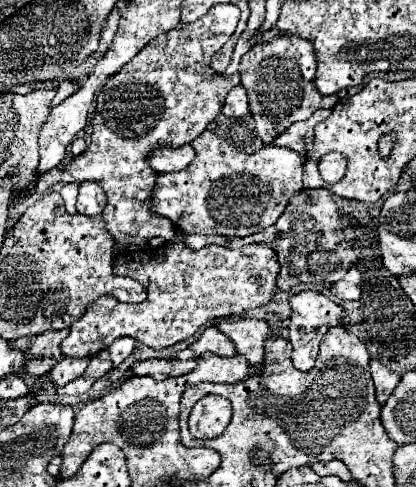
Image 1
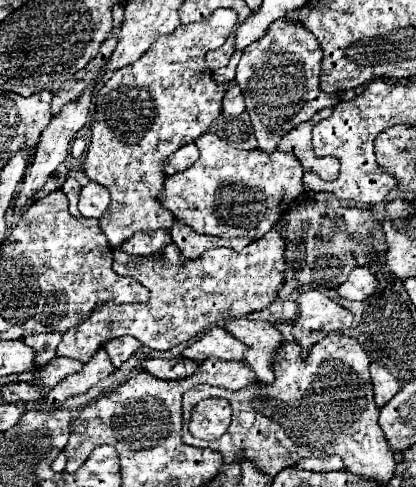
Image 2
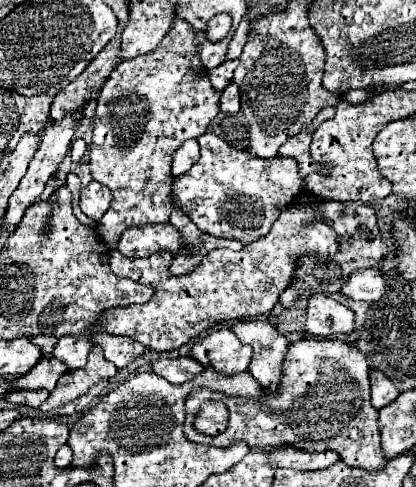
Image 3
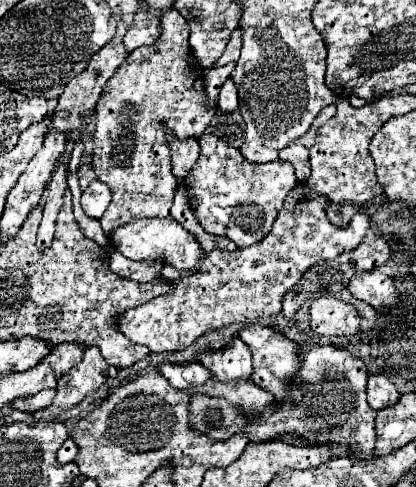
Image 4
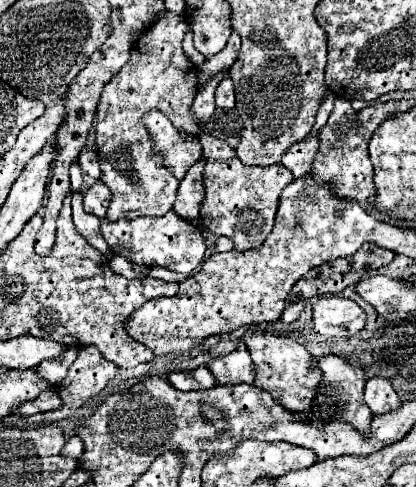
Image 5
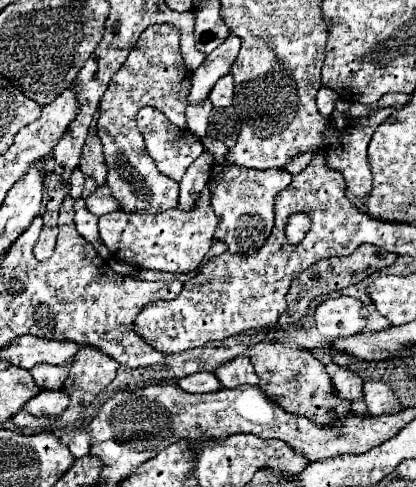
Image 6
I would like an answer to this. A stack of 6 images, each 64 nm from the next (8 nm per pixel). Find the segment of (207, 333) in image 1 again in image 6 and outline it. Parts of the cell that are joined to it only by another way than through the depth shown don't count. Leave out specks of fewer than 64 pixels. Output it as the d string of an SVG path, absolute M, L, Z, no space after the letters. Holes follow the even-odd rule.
M246 354L238 356L232 362L222 364L220 368L216 368L216 378L222 382L224 388L238 388L242 384L258 384L258 376L254 374L254 368L248 360Z

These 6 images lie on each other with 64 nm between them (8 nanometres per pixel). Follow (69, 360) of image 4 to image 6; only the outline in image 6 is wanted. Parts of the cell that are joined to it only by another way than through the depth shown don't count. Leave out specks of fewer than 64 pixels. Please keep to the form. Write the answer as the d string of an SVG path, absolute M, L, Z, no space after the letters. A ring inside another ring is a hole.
M36 364L36 368L28 370L32 378L36 380L36 386L40 390L60 390L68 378L70 364L52 366L52 364Z

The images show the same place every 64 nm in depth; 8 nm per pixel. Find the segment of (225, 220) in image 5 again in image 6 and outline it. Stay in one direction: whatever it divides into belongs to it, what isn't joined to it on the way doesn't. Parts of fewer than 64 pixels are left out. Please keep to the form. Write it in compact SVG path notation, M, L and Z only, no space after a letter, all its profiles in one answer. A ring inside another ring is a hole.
M202 138L202 144L208 152L214 154L214 158L224 158L224 154L228 152L228 148L220 142L220 140L212 140L212 138ZM224 168L222 176L212 188L212 208L220 216L214 238L228 246L232 254L254 254L266 242L274 226L274 198L290 184L292 176L284 168L276 170L250 170L250 168Z

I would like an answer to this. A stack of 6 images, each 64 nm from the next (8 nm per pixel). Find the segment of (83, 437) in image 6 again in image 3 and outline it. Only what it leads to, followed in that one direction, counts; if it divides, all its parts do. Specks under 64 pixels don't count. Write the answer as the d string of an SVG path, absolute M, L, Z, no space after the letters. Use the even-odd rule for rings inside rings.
M64 444L64 446L58 450L58 454L56 454L56 458L54 458L54 464L60 466L60 468L66 468L66 466L70 466L70 462L72 462L72 448L70 448L68 444Z

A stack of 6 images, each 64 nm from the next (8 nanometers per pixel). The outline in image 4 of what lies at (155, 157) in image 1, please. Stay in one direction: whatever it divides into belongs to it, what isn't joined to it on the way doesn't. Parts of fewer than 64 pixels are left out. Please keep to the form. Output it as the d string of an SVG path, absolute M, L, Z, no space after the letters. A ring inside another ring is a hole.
M166 136L166 140L172 154L172 174L178 180L184 180L200 156L200 144L196 138L178 140L174 136Z

